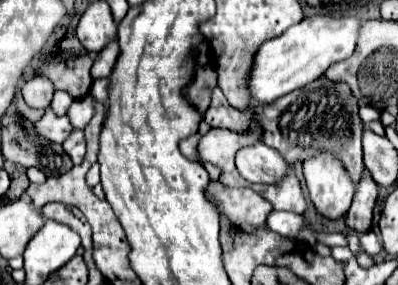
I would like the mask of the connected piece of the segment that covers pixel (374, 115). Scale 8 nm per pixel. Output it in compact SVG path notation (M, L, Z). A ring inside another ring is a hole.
M365 105L365 107L359 109L359 117L361 117L361 121L363 121L363 129L369 129L369 125L371 125L373 121L379 121L379 119L381 119L381 113L379 113L377 109Z

